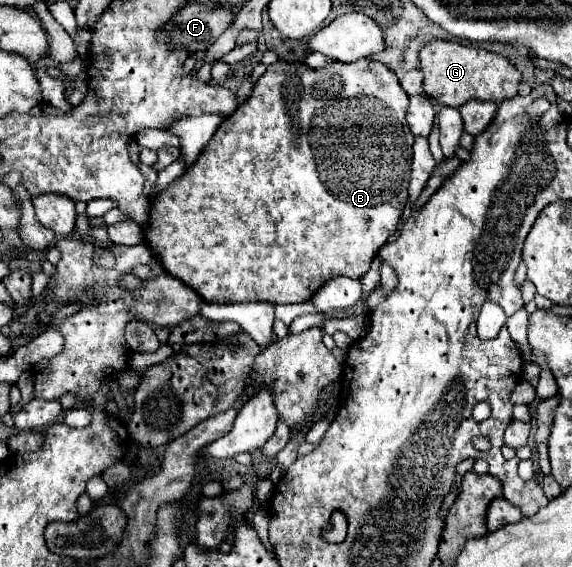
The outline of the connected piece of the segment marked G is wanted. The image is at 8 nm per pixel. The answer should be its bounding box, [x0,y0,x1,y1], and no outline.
[419,41,521,107]

